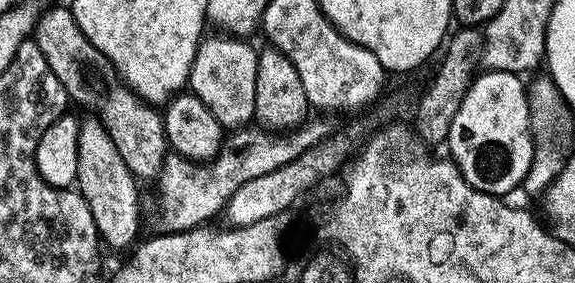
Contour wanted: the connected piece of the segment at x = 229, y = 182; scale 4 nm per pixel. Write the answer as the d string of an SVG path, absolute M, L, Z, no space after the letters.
M306 120L297 129L280 136L274 136L261 128L234 130L224 139L217 157L208 164L192 162L181 154L166 153L165 162L155 175L157 196L145 208L145 222L149 224L149 232L156 235L175 234L209 224L217 213L221 214L226 209L232 196L243 184L267 172L274 172L280 165L290 164L311 145L330 134L330 125L313 121Z

